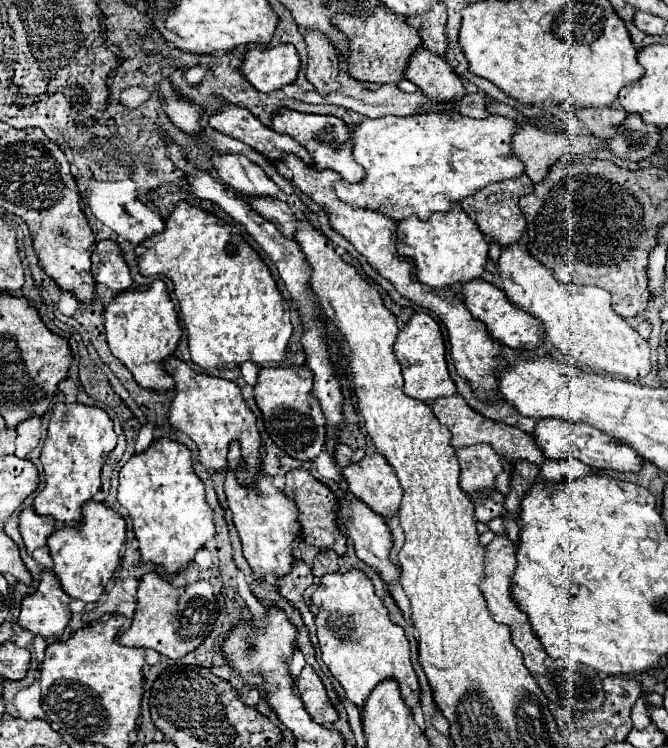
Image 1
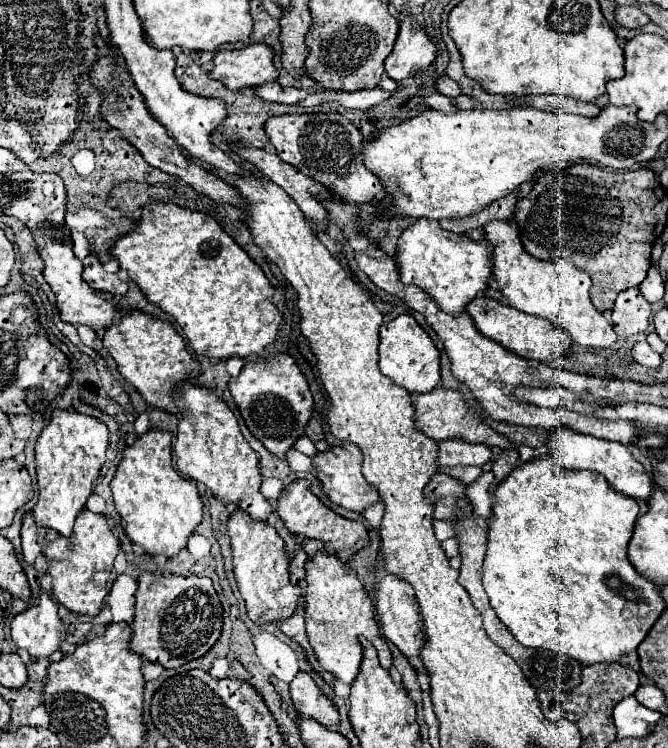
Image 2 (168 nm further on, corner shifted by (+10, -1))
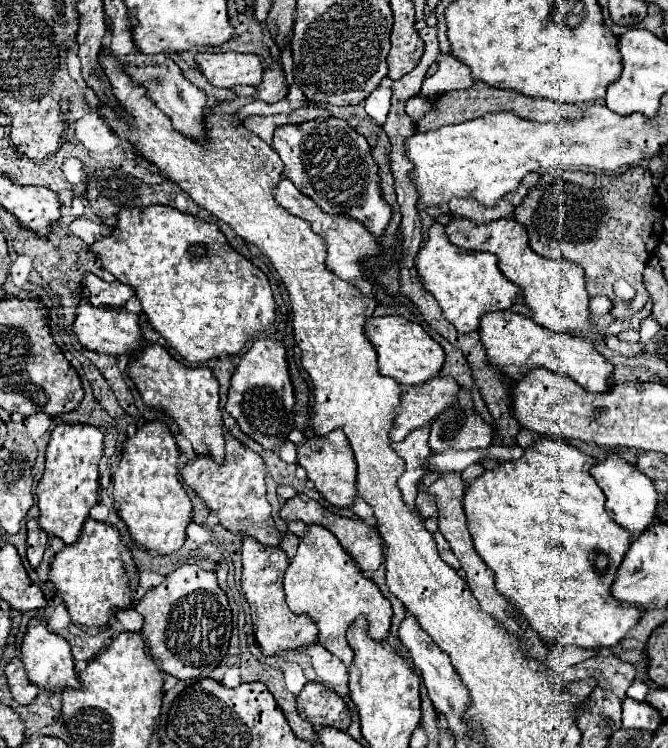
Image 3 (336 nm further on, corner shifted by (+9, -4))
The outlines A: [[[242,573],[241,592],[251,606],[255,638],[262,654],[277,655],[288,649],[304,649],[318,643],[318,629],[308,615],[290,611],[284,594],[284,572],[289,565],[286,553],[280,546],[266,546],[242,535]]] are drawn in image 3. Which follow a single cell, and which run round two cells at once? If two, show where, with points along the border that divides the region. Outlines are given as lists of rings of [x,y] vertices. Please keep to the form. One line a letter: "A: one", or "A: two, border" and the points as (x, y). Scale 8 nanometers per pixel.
A: one

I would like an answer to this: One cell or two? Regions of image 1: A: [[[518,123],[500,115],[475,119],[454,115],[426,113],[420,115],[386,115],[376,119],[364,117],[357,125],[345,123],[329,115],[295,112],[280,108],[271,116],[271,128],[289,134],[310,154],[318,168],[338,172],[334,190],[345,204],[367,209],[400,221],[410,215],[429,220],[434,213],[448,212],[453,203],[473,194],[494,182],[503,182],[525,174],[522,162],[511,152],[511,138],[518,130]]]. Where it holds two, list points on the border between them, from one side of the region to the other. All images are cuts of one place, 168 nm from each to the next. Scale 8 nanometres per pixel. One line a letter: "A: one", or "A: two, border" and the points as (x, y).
A: two, border (352, 126), (350, 128), (350, 154), (361, 167), (364, 174), (356, 182), (339, 178)

